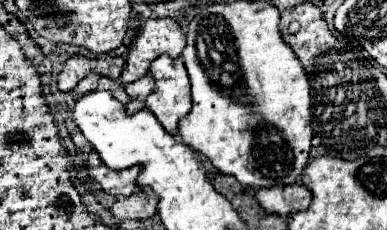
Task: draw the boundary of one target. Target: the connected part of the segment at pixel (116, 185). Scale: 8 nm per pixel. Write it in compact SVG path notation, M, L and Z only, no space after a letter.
M90 152L88 172L102 186L104 192L114 196L130 196L136 192L136 178L142 172L142 168L132 166L124 172L116 172L112 168L104 168L104 164L100 164L100 156L96 156L96 152Z

